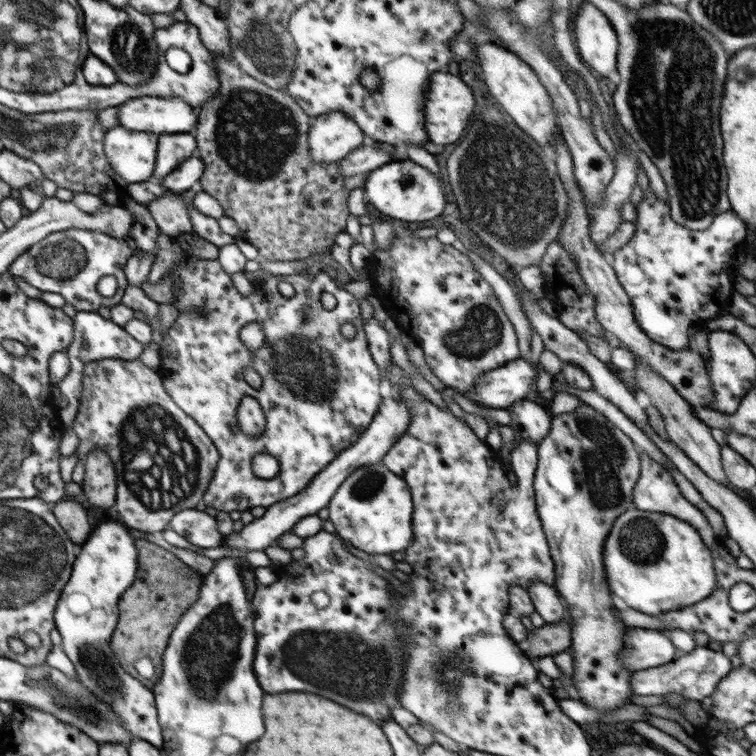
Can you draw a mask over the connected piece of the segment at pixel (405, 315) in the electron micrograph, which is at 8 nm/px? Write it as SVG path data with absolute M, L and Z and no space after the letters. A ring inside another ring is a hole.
M395 234L387 249L374 249L371 253L370 260L365 264L367 274L373 284L373 293L381 302L382 306L388 310L388 314L393 320L407 333L413 335L416 342L422 348L425 355L427 365L433 370L433 373L443 382L444 386L452 389L458 389L462 394L473 391L475 382L488 371L500 368L511 360L516 360L520 357L517 334L515 333L514 325L506 316L502 305L495 297L493 288L482 278L482 275L473 267L473 262L466 254L461 253L452 245L440 242L436 237L421 238L415 235L404 236L404 234Z

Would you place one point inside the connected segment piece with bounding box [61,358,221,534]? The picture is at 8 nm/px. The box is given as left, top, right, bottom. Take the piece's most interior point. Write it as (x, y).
(125, 409)

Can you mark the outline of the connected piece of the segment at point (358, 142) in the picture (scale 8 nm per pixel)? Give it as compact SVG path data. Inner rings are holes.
M332 111L312 118L308 151L313 162L337 162L367 141L354 119Z

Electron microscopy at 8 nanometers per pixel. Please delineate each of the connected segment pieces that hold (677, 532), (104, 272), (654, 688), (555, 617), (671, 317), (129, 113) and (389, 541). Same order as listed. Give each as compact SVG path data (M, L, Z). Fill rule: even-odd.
M627 510L614 521L602 552L608 588L628 607L656 617L708 598L716 589L712 554L700 534L670 514Z
M71 228L48 234L34 246L16 257L7 270L11 276L22 278L41 292L61 294L77 311L97 312L100 306L113 307L120 304L127 289L126 266L134 256L133 250L124 239L117 239L97 230ZM102 276L114 276L118 283L112 297L104 297L96 291L96 284Z
M696 646L688 653L677 655L676 659L668 664L649 669L634 671L630 679L630 688L638 696L663 696L676 693L686 696L689 700L702 701L711 696L716 685L731 671L730 659L721 651L714 651L708 646Z
M532 581L527 591L534 603L534 610L547 624L560 623L565 615L564 602L552 585Z
M651 187L642 193L642 201L635 208L634 236L611 255L611 265L631 300L636 322L651 340L672 350L691 348L690 328L699 328L706 320L730 307L736 277L733 260L746 242L747 225L730 210L716 215L706 230L690 230L672 220L669 202L662 202Z
M139 97L118 106L118 124L130 131L153 134L188 134L197 124L201 109L190 107L180 97Z
M383 463L361 466L341 482L332 495L329 520L335 532L355 548L370 556L389 555L406 550L412 542L413 498L407 482Z

